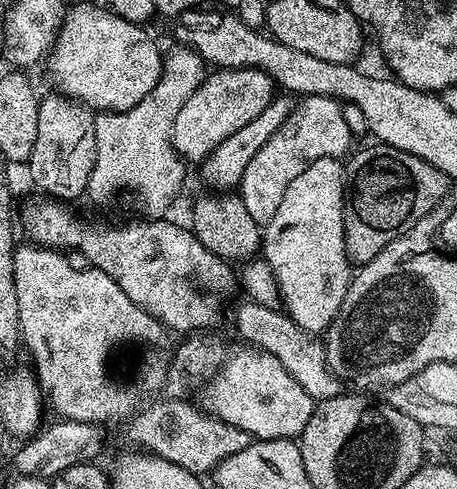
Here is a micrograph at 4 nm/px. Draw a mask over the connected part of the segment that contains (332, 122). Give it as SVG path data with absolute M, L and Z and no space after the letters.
M328 96L303 97L266 146L254 154L238 185L240 201L246 210L250 210L250 218L262 226L268 224L270 218L274 218L274 210L278 210L278 202L282 202L282 194L286 194L286 186L290 186L290 182L310 166L310 162L327 156L344 158L353 151L354 137L350 126L346 126L346 118L342 118L340 106L341 101Z

